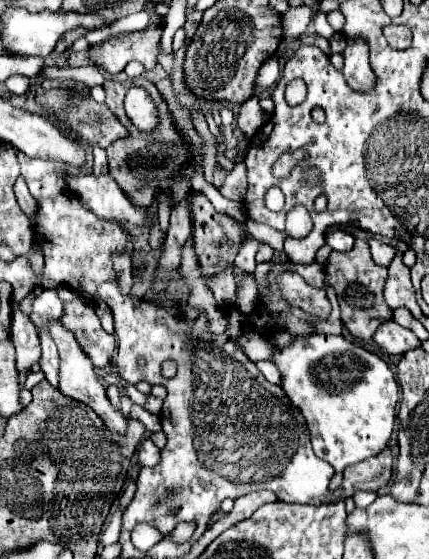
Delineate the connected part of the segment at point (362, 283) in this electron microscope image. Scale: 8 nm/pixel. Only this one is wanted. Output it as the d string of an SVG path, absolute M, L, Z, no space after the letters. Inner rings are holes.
M356 239L354 247L350 251L344 251L344 253L332 251L326 265L324 265L324 273L326 273L324 283L334 287L336 295L338 295L338 303L340 303L340 311L342 311L342 323L346 325L346 329L354 337L368 341L382 323L392 319L394 311L386 305L384 295L382 295L388 269L378 267L372 261L368 241Z

